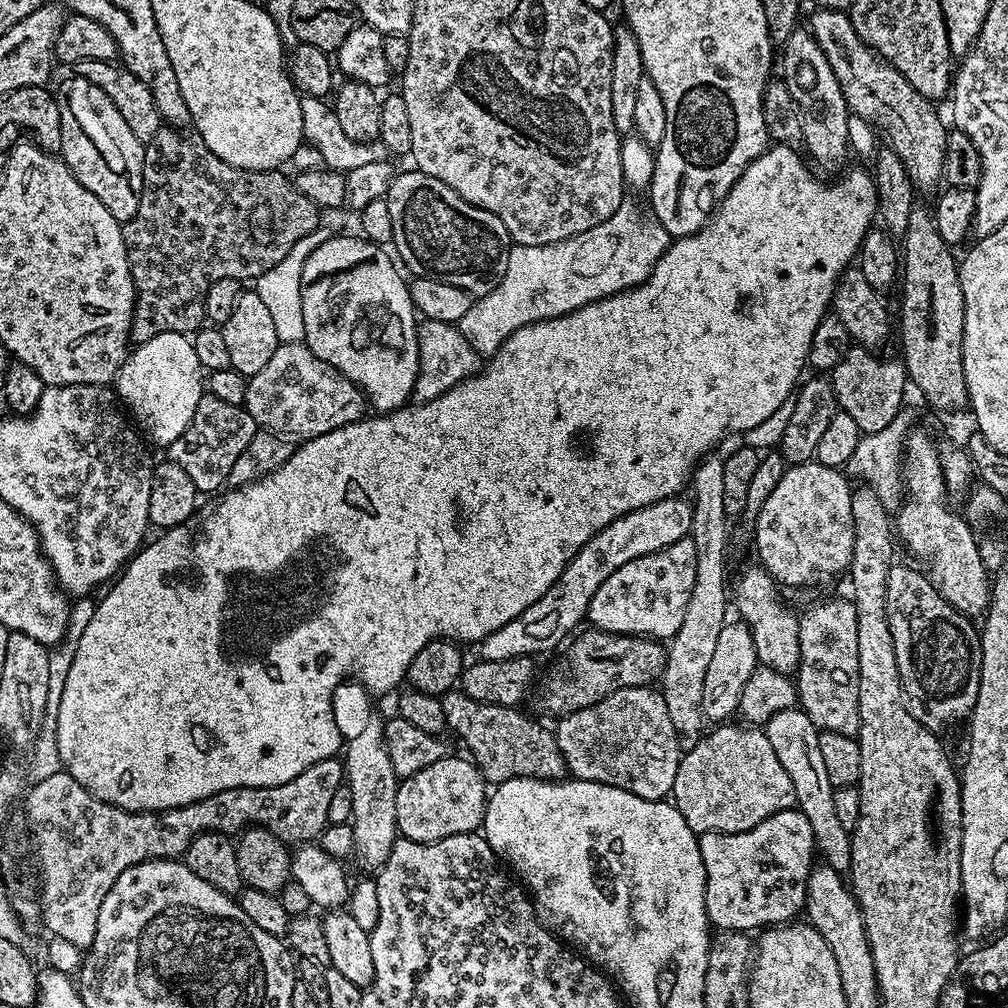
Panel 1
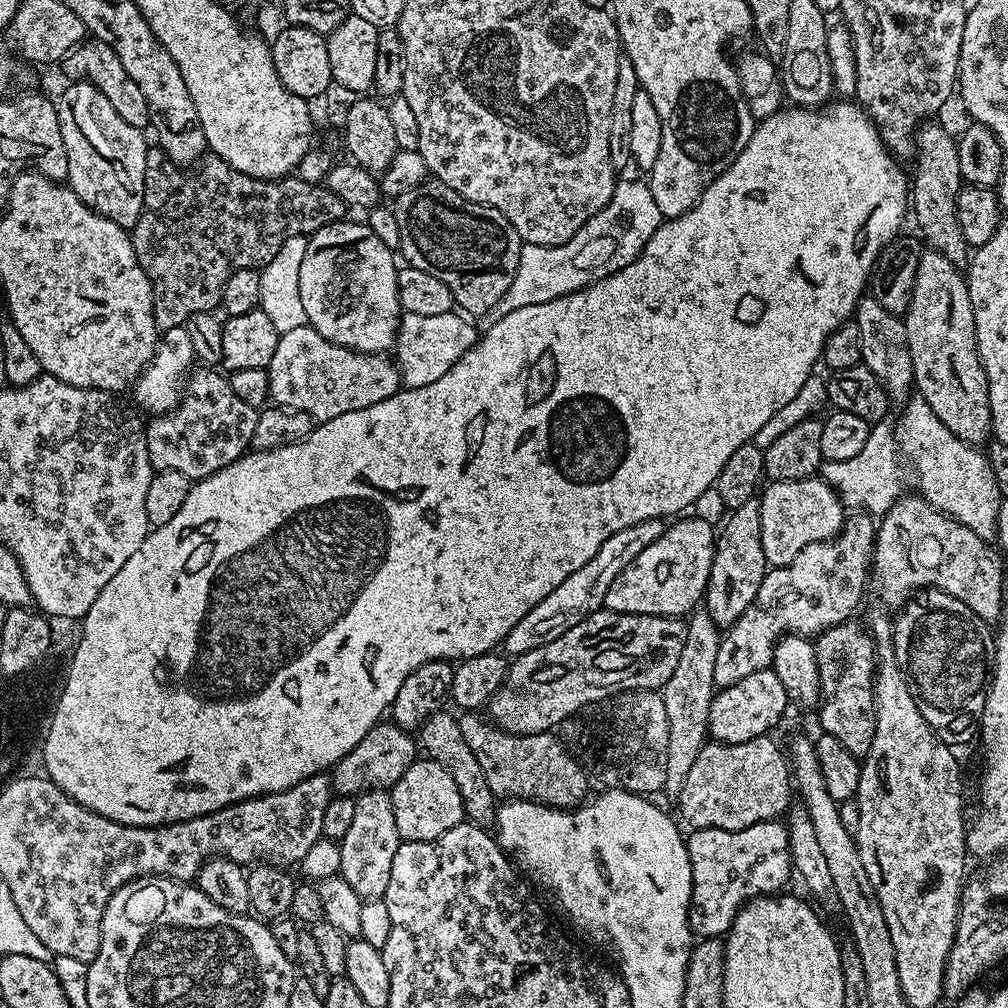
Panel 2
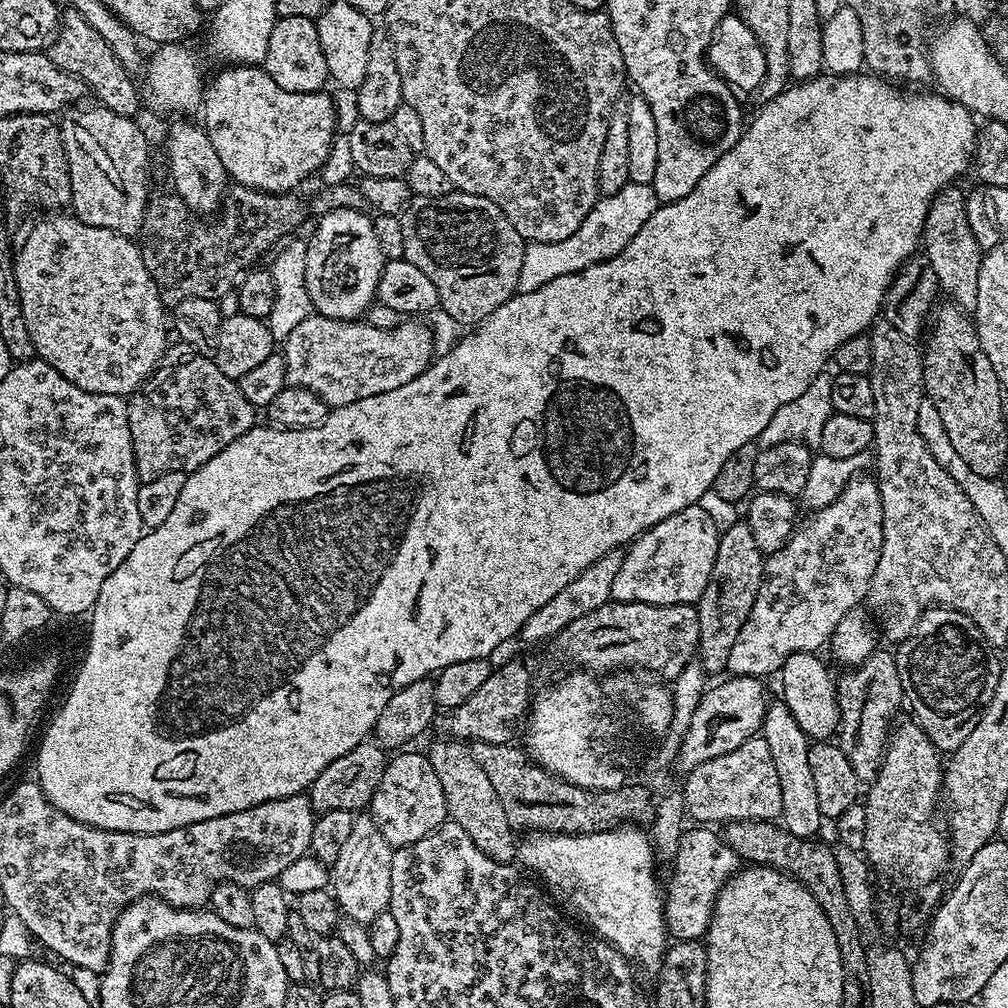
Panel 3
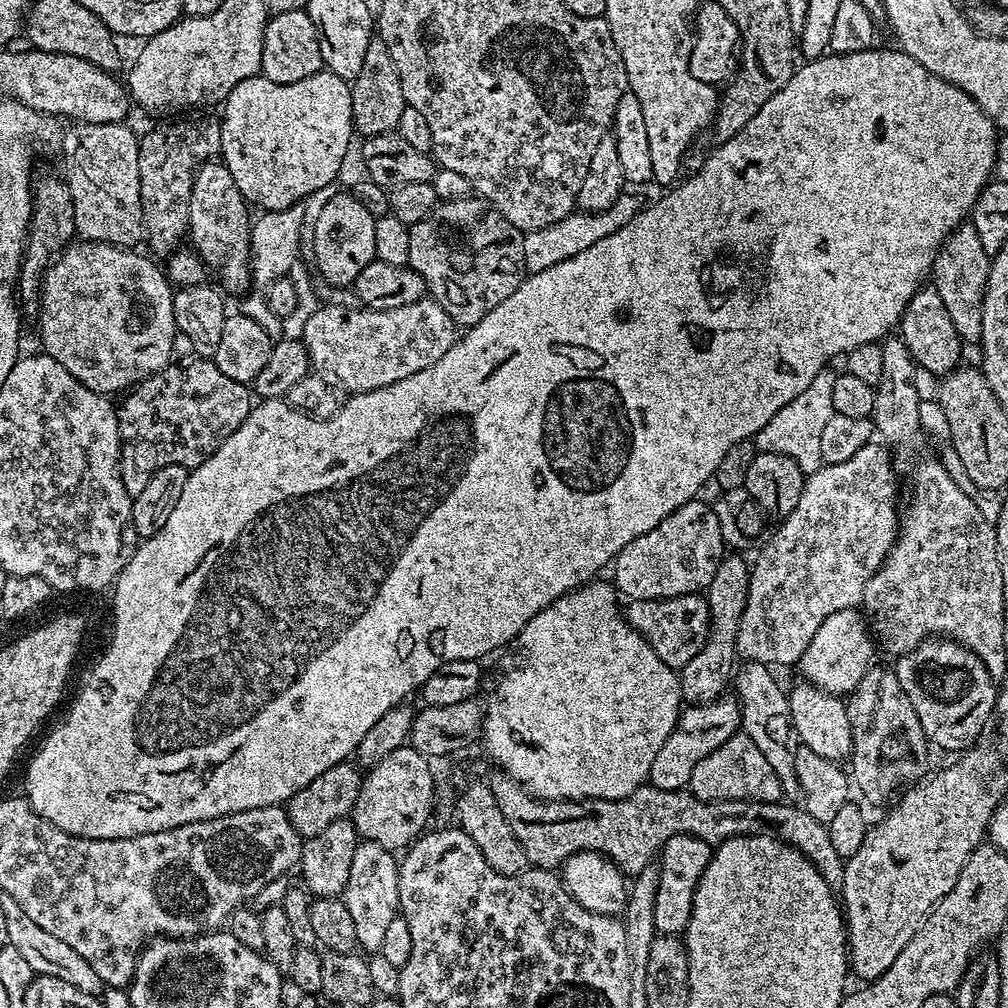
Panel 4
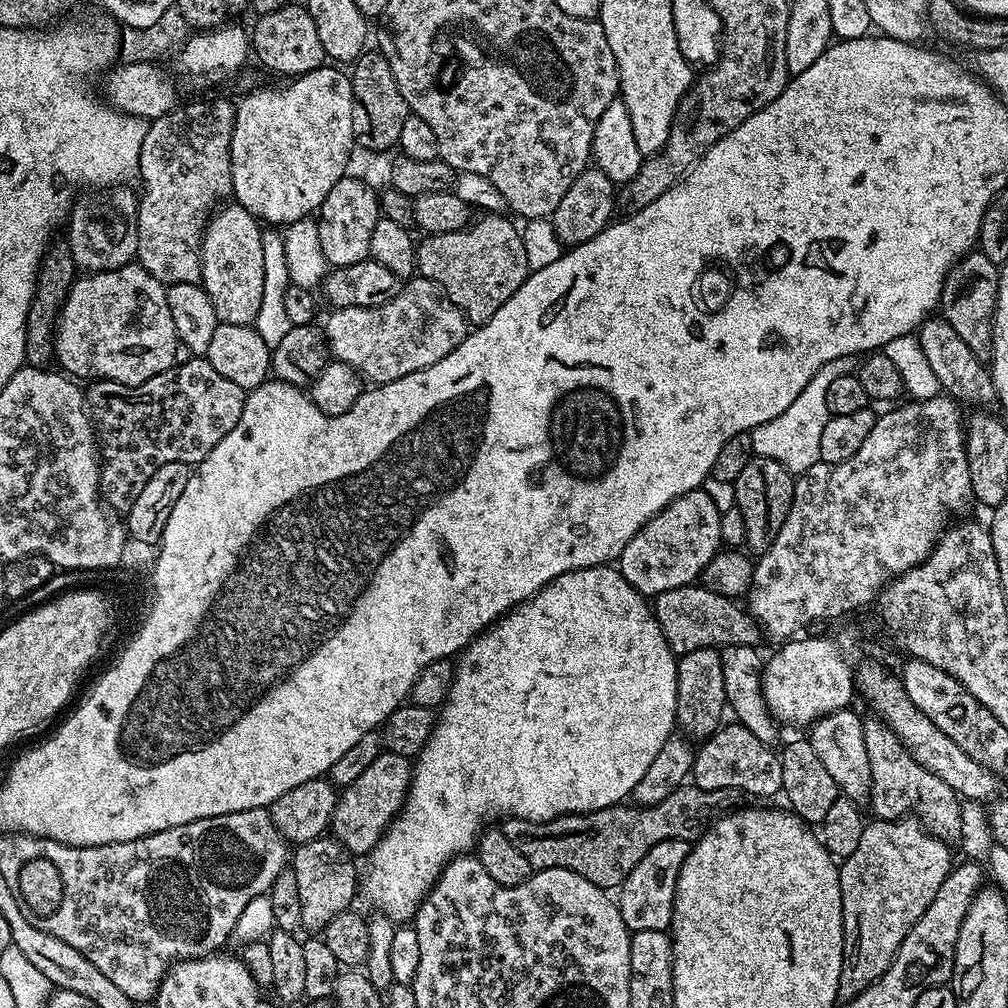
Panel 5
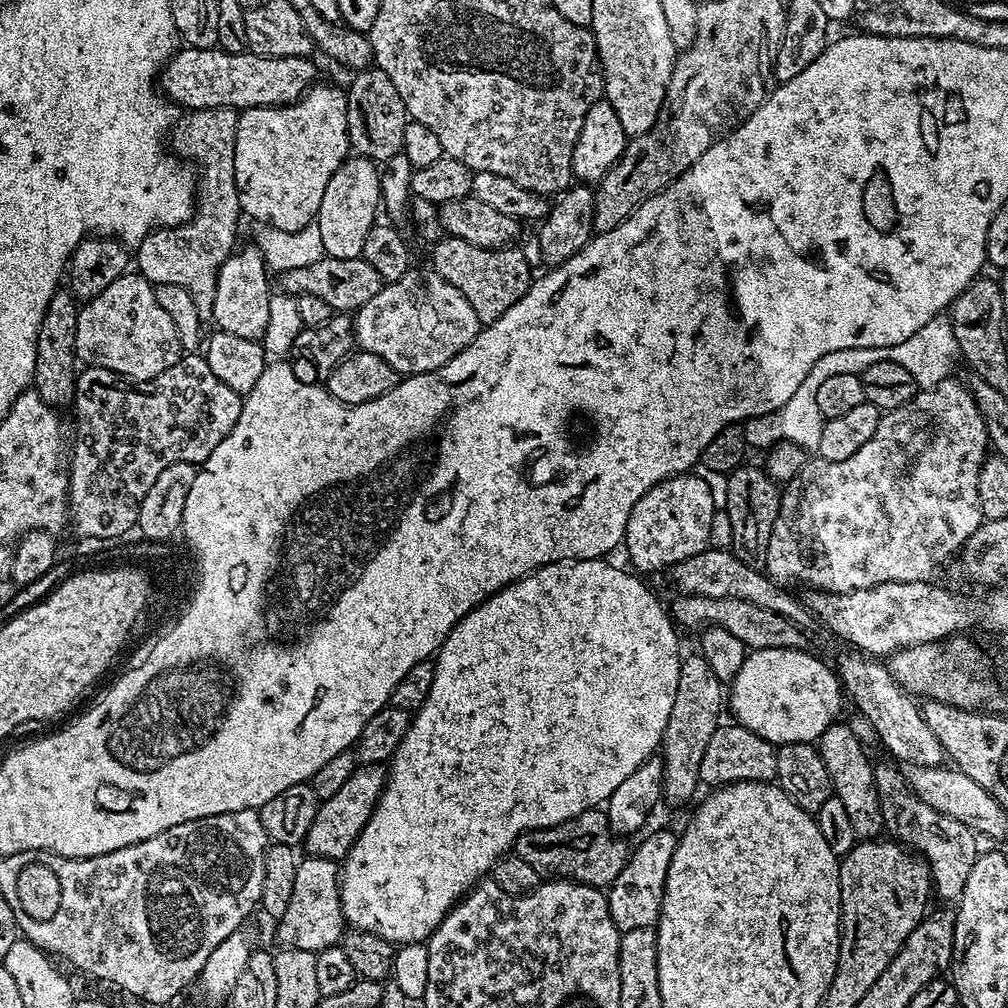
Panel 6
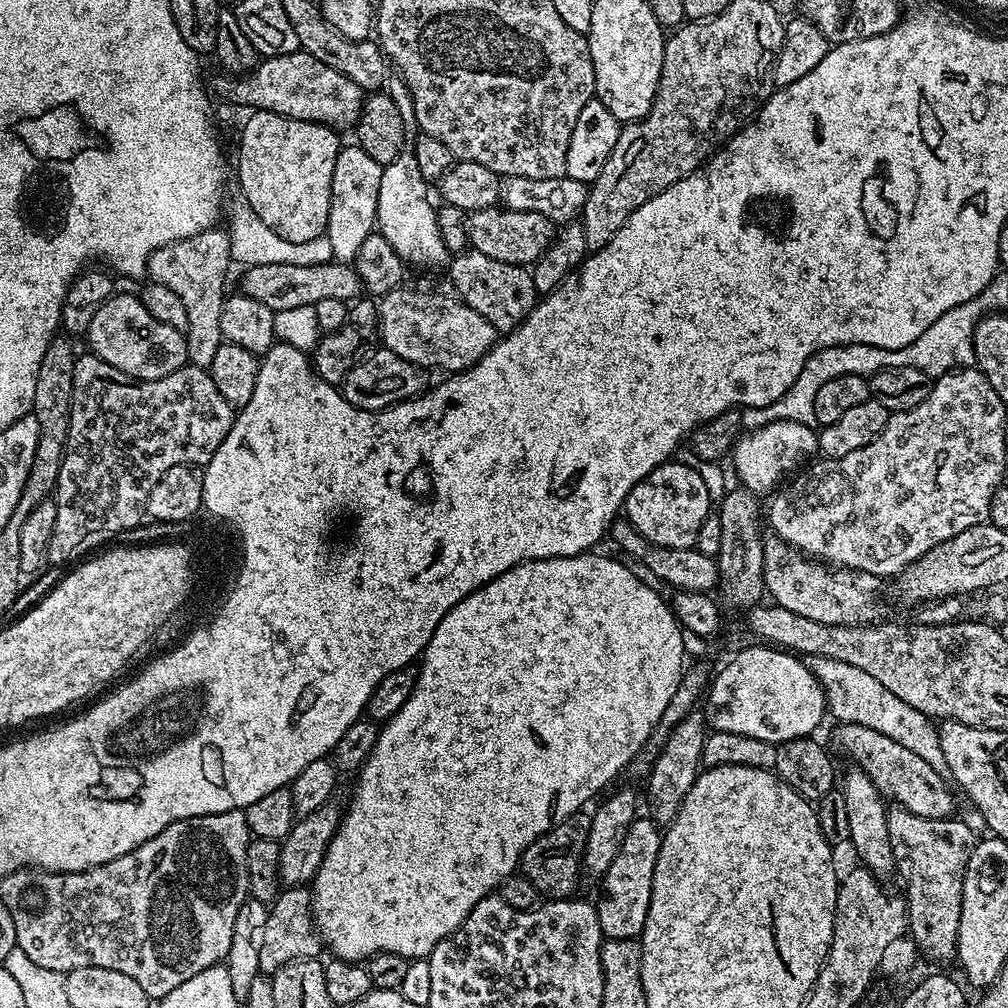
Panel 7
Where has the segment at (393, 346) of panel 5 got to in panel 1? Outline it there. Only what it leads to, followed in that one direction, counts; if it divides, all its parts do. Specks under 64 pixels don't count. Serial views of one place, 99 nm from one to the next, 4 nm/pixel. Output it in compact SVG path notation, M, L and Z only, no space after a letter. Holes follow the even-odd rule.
M303 342L276 347L266 366L247 379L243 407L259 427L289 438L300 436L301 441L338 430L338 426L362 420L366 415L364 394L357 384L322 362Z

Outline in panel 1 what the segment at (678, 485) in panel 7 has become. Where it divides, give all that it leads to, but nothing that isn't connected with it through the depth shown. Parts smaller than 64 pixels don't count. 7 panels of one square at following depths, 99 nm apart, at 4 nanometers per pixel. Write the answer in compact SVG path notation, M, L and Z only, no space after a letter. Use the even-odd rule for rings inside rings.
M690 538L674 542L674 546L666 546L654 554L634 558L634 562L626 562L626 566L614 570L614 574L598 586L594 598L590 598L587 623L592 623L589 625L593 629L619 636L646 636L661 642L671 641L678 626L682 626L682 614L686 614L690 590L694 590L697 566L698 550Z

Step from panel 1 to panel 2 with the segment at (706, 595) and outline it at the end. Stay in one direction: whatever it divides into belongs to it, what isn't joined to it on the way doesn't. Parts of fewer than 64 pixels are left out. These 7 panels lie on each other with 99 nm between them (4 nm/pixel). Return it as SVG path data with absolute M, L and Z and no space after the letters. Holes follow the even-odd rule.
M696 610L687 617L688 629L686 630L686 646L682 646L682 655L678 658L678 667L674 674L670 674L670 682L666 682L662 689L662 695L666 704L667 721L670 722L670 742L666 746L666 782L663 786L665 793L669 792L672 798L679 797L682 790L682 782L686 782L686 774L698 759L698 754L709 743L708 719L710 718L710 706L712 697L717 691L714 682L714 662L718 659L718 646L720 645L721 629L711 620L710 614L705 610Z

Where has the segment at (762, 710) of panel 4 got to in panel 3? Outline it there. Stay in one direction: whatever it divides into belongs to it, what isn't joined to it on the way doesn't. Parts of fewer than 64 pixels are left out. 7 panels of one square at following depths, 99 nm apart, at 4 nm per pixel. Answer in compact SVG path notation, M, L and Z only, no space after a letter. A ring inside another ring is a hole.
M782 702L769 703L764 715L762 735L770 746L770 758L774 758L774 770L778 770L778 782L782 786L782 827L803 840L819 837L820 827L826 824L822 810L818 810L818 793L814 786L814 774L808 761L810 738L794 722L794 714Z

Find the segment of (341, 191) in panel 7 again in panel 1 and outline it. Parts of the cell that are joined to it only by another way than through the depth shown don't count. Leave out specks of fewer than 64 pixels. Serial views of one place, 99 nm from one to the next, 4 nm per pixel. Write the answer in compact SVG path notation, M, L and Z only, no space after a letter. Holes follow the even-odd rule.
M329 235L316 249L310 258L306 258L306 266L302 266L302 282L300 283L300 297L302 298L302 322L304 323L303 343L307 344L308 349L322 362L337 368L350 382L354 382L364 394L364 399L369 405L372 404L377 413L393 412L395 408L405 407L412 400L412 391L414 382L418 378L420 369L420 355L418 354L418 338L416 329L418 327L418 313L416 307L412 305L410 290L408 289L409 281L400 277L401 269L397 261L391 255L387 256L385 249L379 244L372 243L371 240L365 240L363 235L356 236L331 236Z

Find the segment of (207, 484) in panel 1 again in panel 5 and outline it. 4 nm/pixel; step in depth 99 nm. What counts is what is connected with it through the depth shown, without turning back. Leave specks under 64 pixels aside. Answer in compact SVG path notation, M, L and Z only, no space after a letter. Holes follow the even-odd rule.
M188 358L185 364L183 362L177 363L175 366L167 368L162 374L158 374L141 384L119 384L113 380L97 380L91 387L92 389L90 387L87 389L86 399L98 433L98 448L102 453L100 491L107 507L113 510L132 508L134 498L138 498L138 494L142 494L142 489L146 487L146 482L150 482L154 470L166 466L166 462L182 462L189 466L199 466L208 457L210 450L214 450L214 446L218 446L218 442L222 442L222 438L226 438L226 434L230 434L230 430L234 430L238 418L242 418L246 395L245 389L234 386L234 382L230 382L230 378L222 378L222 374L218 374L218 370L214 370L214 366L210 366L207 359L204 358Z

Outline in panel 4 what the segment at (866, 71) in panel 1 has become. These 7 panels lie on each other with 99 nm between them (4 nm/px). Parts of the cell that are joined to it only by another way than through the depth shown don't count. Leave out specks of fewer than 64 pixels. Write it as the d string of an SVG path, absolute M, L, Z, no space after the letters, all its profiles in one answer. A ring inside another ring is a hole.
M971 222L961 224L944 239L944 245L936 251L930 280L938 290L938 298L942 298L942 303L950 313L950 322L954 322L954 330L958 330L961 341L976 342L980 339L982 306L991 269L990 257L986 254L986 250L982 250L982 242Z

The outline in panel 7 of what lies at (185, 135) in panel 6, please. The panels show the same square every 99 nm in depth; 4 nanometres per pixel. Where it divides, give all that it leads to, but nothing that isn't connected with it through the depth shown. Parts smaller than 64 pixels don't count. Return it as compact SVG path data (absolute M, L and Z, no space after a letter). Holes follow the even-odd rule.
M223 227L208 228L190 238L182 238L173 244L154 250L148 259L147 279L154 284L174 290L186 310L186 342L188 363L208 369L214 362L214 354L224 340L222 334L222 306L226 299L224 283L228 280L228 264L232 260L232 247Z

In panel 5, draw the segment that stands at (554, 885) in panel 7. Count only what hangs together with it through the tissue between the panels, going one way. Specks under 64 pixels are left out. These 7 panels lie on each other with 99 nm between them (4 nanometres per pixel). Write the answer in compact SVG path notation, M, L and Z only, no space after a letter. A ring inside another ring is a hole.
M685 786L674 790L670 798L660 804L633 806L621 802L613 808L593 812L579 812L573 816L559 816L546 822L505 819L503 832L529 859L533 869L565 868L582 874L590 882L605 890L619 889L624 879L663 840L695 842L720 819L746 804L742 790L702 790ZM632 807L632 808L631 808Z

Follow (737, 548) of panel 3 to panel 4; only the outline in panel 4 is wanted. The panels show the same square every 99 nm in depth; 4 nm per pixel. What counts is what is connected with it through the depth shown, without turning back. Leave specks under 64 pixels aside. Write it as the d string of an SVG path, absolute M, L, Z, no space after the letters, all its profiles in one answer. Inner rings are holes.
M738 554L725 555L715 571L711 584L706 589L705 600L711 616L707 640L702 650L679 669L681 699L687 705L708 704L719 699L731 683L738 660L737 630L741 616L745 612L746 598L749 594L749 576L751 569Z

